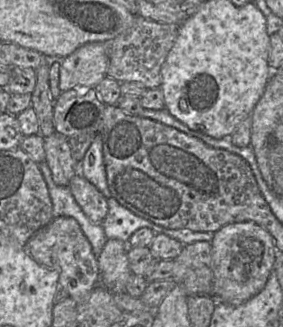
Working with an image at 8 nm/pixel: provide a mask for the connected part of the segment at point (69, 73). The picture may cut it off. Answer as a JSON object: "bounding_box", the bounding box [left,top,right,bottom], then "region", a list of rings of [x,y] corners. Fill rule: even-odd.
{"bounding_box":[60,43,109,92],"region":[[[86,43],[64,58],[60,66],[61,92],[76,87],[94,88],[107,76],[109,43]]]}

